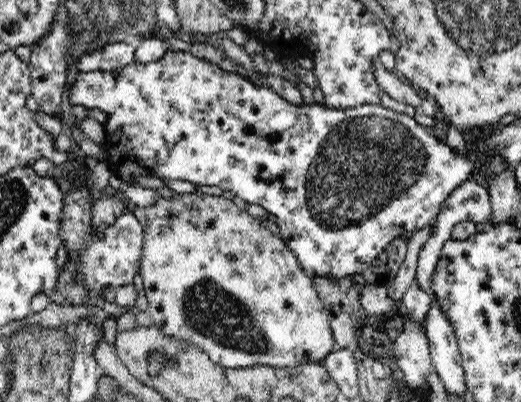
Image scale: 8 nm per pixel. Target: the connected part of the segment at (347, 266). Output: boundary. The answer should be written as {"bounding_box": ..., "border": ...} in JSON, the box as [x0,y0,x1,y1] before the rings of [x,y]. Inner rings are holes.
{"bounding_box":[69,50,482,278],"border":[[[169,50],[164,57],[155,62],[130,63],[118,70],[114,76],[112,71],[87,71],[76,74],[74,83],[69,87],[69,100],[72,105],[83,105],[88,109],[100,109],[107,115],[106,137],[102,142],[105,148],[106,158],[109,159],[111,173],[118,181],[132,185],[136,177],[156,177],[161,180],[187,181],[196,186],[214,186],[223,191],[234,191],[236,196],[247,203],[257,203],[276,216],[276,222],[280,229],[279,236],[286,241],[287,247],[298,255],[296,261],[300,262],[300,269],[312,278],[343,278],[347,275],[361,274],[365,269],[374,266],[375,257],[395,237],[407,237],[425,225],[433,223],[441,206],[448,196],[462,183],[472,179],[474,159],[482,155],[482,137],[474,141],[468,155],[458,155],[448,145],[444,145],[442,139],[438,139],[434,133],[430,133],[427,127],[418,125],[413,116],[404,112],[396,112],[387,107],[364,103],[358,107],[342,109],[328,109],[324,105],[312,105],[312,107],[294,107],[296,103],[290,103],[283,96],[274,93],[273,89],[256,87],[254,81],[246,81],[237,73],[226,73],[220,66],[212,65],[211,62],[202,61],[187,51]]]}

